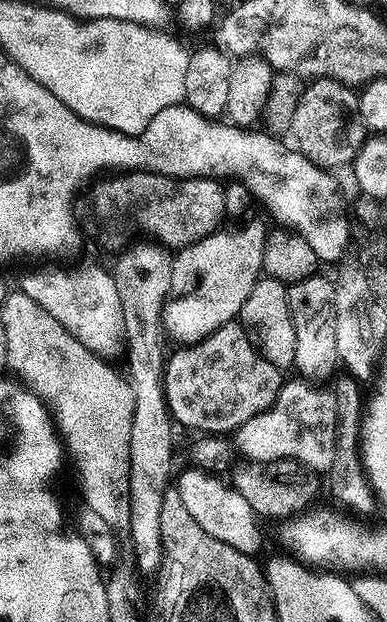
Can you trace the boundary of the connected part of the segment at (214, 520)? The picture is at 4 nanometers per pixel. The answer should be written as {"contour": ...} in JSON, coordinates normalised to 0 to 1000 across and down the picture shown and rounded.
{"contour":[[[486,751],[460,770],[455,770],[452,786],[473,804],[475,815],[483,817],[496,834],[514,841],[537,860],[553,867],[587,873],[594,879],[607,879],[625,891],[664,894],[682,876],[682,863],[672,850],[672,834],[651,822],[641,805],[618,791],[607,789],[599,780],[574,777],[558,770],[561,765],[527,759],[504,751]]]}

